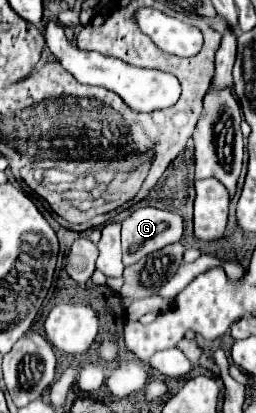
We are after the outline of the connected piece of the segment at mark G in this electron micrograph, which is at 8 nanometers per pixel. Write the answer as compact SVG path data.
M139 206L123 218L123 264L131 266L145 254L179 242L183 236L183 220L179 214L153 206Z

